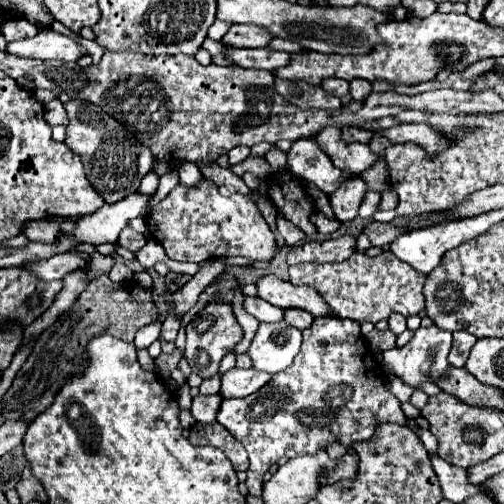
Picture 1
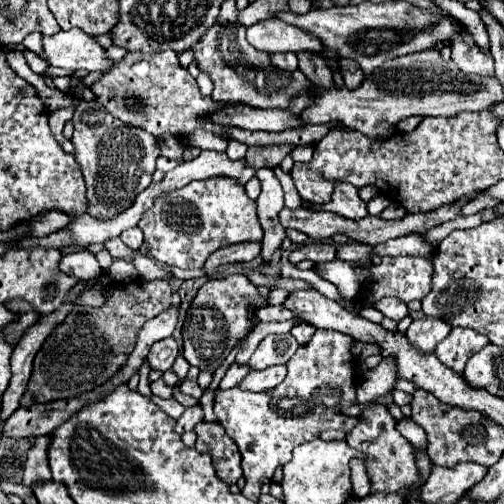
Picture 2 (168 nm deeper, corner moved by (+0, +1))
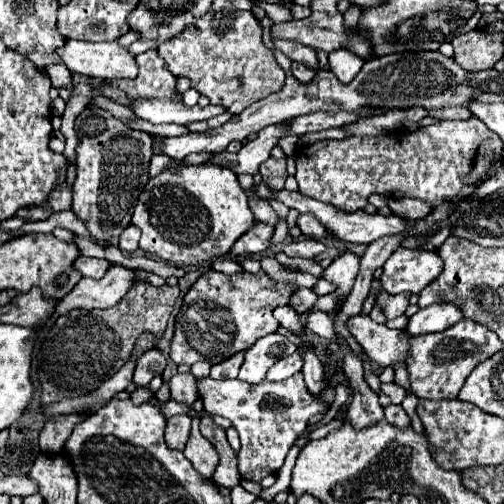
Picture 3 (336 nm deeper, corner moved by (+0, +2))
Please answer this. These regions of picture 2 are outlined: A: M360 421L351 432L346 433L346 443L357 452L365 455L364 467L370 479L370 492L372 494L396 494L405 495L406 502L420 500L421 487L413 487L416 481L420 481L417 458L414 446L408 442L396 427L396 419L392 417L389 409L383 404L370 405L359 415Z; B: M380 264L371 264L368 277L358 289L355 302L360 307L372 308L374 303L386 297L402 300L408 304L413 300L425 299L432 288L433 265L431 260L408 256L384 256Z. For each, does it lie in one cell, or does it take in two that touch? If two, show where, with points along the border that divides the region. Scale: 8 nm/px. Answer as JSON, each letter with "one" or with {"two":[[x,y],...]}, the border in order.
{"A":"one","B":"one"}

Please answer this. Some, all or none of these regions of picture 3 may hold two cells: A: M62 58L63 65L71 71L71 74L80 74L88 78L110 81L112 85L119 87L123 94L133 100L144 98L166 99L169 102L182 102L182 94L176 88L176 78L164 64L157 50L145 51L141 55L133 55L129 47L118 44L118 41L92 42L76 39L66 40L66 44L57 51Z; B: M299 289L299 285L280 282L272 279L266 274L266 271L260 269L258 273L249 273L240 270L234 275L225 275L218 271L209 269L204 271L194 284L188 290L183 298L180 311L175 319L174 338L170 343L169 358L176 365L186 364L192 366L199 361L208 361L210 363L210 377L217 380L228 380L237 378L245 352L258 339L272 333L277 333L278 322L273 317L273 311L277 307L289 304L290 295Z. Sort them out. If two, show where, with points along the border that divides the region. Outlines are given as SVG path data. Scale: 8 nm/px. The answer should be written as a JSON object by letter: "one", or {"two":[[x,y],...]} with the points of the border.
{"A":{"two":[[137,56],[137,75],[134,78],[116,79]]},"B":{"two":[[244,352],[235,352],[211,366]]}}

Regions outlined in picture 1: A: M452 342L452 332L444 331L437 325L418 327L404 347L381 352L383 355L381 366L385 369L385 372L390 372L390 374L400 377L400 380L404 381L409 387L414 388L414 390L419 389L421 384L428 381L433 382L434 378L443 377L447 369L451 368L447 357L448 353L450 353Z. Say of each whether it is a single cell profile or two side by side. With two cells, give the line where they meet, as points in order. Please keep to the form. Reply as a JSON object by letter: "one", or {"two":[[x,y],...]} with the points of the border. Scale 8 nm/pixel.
{"A":"one"}

